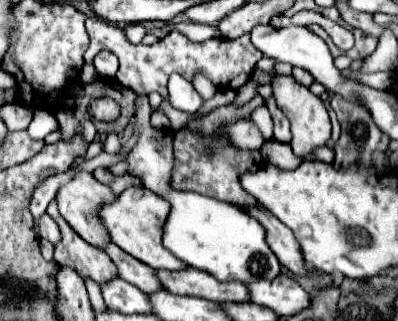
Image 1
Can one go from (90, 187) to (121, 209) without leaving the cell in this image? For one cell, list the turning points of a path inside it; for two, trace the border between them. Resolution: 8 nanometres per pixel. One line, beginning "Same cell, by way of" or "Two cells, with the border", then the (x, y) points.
Two cells, with the border (111, 243), (108, 229), (105, 229), (105, 224), (101, 221), (99, 211), (109, 203), (116, 202), (118, 195)

